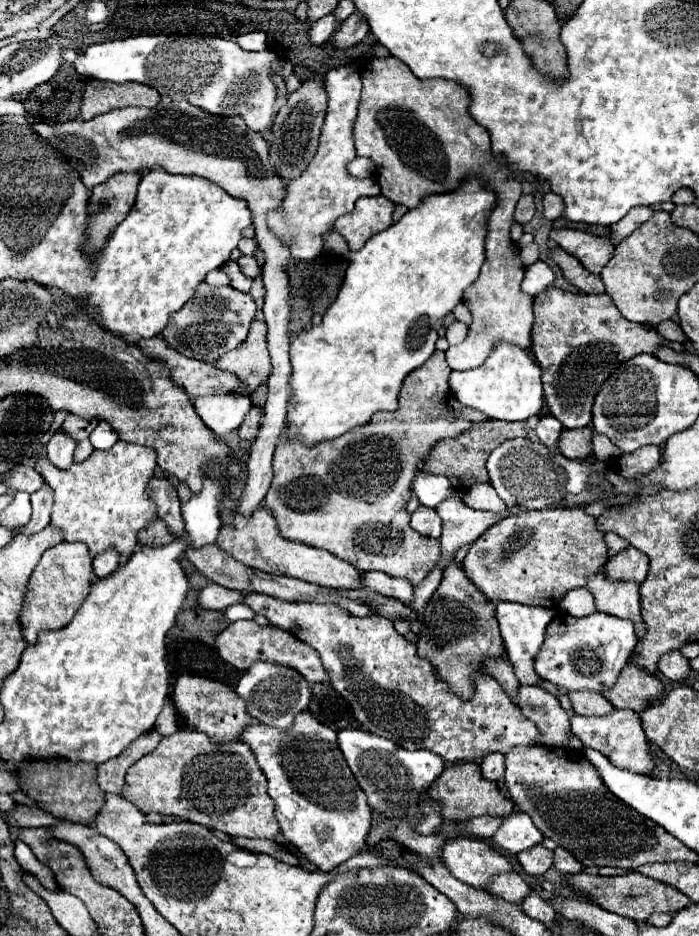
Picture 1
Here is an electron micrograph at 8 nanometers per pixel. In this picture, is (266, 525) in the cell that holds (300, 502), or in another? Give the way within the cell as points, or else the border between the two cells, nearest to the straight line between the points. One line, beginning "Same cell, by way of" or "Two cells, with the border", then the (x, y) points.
Two cells, with the border (263, 505), (271, 510), (272, 516), (276, 519), (280, 536), (292, 542), (299, 542), (314, 548), (327, 550)

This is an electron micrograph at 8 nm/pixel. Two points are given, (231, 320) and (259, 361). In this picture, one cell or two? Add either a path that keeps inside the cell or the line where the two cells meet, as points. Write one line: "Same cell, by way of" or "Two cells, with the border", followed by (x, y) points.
Two cells, with the border (213, 363), (220, 359), (220, 356), (226, 354), (226, 352), (232, 351), (244, 343), (251, 323), (255, 320)

